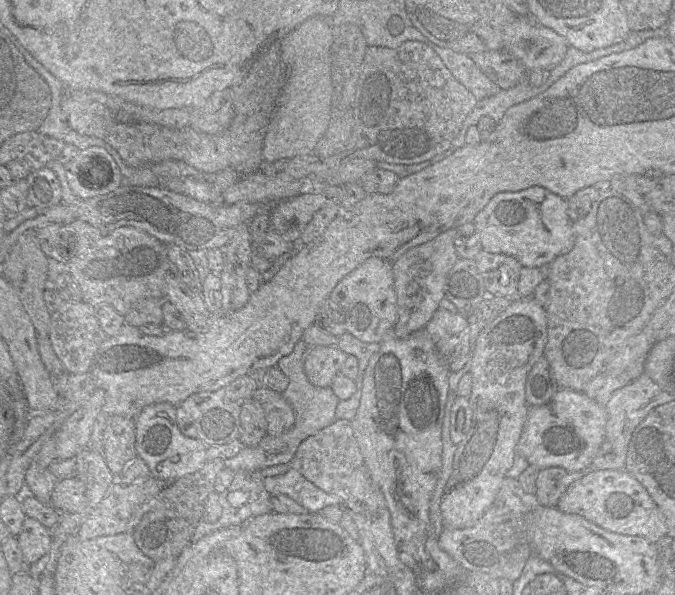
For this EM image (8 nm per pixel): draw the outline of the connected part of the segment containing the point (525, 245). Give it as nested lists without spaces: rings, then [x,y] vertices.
[[[542,186],[516,192],[502,192],[489,200],[473,219],[482,250],[506,254],[517,259],[523,267],[541,267],[572,250],[575,244],[574,222],[568,215],[568,201]]]

